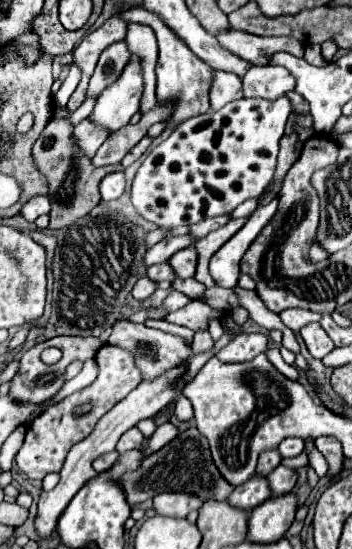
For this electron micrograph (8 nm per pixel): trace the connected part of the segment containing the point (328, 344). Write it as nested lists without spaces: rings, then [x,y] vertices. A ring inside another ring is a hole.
[[[312,322],[312,324],[304,326],[304,328],[300,330],[300,336],[302,336],[302,340],[306,342],[310,354],[316,356],[316,358],[326,356],[326,354],[334,348],[332,340],[328,338],[328,334],[322,330],[322,326],[320,326],[318,322]]]

